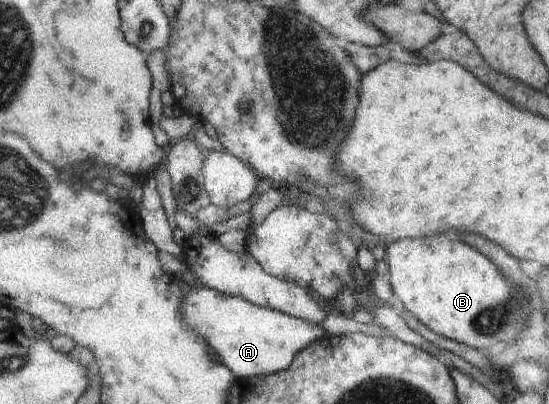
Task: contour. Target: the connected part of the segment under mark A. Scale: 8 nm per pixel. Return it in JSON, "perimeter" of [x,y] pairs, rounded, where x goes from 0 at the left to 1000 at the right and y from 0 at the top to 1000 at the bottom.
{"perimeter":[[[333,698],[333,705],[337,755],[330,755],[330,775],[337,780],[337,804],[381,844],[384,864],[434,941],[515,923],[532,911],[534,894],[563,864],[563,854],[592,844],[592,834],[601,832],[588,800],[530,785],[523,775],[461,752],[443,735],[399,725],[364,700],[348,708]]]}

